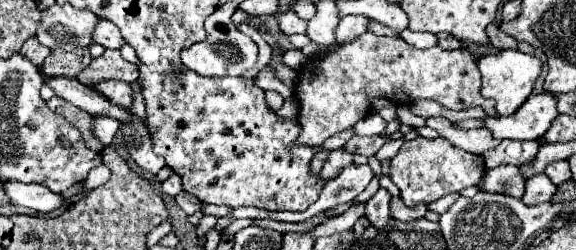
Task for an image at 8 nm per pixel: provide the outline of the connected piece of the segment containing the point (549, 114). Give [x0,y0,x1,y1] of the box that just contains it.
[484,93,556,139]

